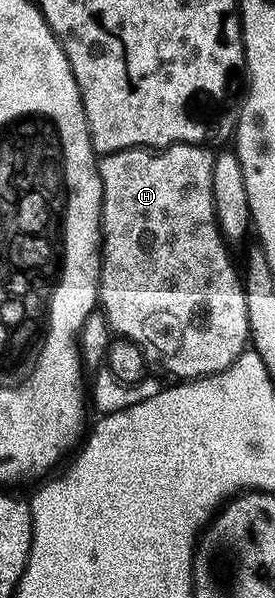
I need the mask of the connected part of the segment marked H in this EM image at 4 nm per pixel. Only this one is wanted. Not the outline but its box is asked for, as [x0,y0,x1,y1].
[98,144,250,382]

